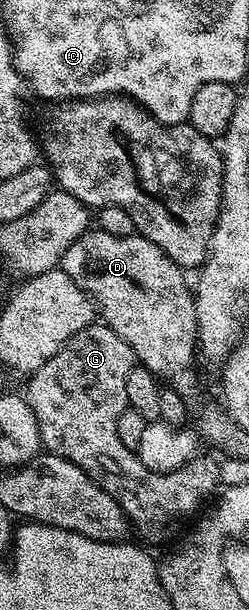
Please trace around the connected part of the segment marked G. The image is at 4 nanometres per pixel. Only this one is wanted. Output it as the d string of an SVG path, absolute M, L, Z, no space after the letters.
M92 324L78 332L41 368L28 375L29 387L23 391L23 397L29 403L31 412L35 412L35 424L39 424L42 447L48 453L87 472L87 476L91 476L91 480L119 504L119 508L132 523L132 533L138 534L142 543L150 542L145 543L150 547L161 546L164 542L172 543L190 525L194 515L214 497L215 491L222 485L221 470L215 459L198 456L171 472L160 474L144 466L137 457L137 451L129 450L127 444L119 440L119 416L123 416L129 404L127 372L131 372L134 364L131 348L111 327Z

